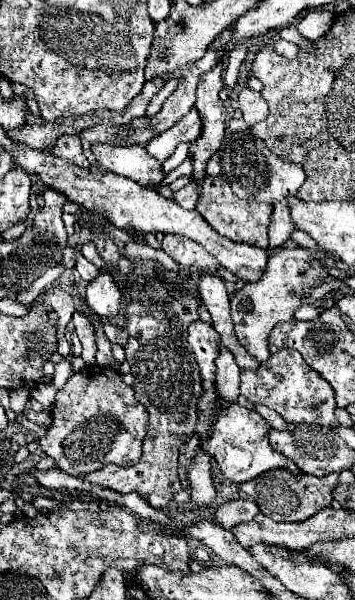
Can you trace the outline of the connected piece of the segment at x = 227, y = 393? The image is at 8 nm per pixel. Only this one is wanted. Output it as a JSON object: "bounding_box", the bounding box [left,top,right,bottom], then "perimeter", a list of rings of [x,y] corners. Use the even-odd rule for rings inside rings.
{"bounding_box":[215,347,241,403],"perimeter":[[[221,347],[221,353],[215,361],[217,365],[217,391],[225,403],[233,403],[239,397],[239,377],[241,369],[233,359],[233,353]]]}

